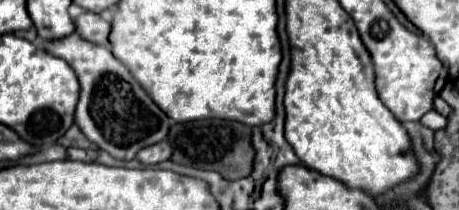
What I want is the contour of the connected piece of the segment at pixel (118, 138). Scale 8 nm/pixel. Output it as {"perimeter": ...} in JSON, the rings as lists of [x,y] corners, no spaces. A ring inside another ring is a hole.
{"perimeter":[[[71,32],[61,40],[45,42],[45,50],[73,66],[79,78],[81,90],[75,122],[89,142],[97,144],[113,158],[133,160],[141,148],[167,138],[171,118],[147,96],[129,70],[113,56],[109,46],[89,44],[87,40],[81,40],[77,32]]]}

